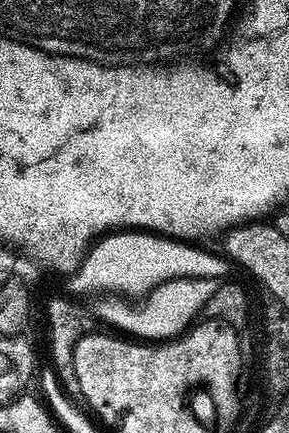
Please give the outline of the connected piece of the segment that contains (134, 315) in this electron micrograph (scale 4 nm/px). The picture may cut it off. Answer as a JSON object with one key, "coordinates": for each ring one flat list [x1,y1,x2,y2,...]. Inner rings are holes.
{"coordinates":[[192,277,168,280,145,296,144,307,132,309,126,304,129,302,104,299,101,300,104,302,99,305,98,313,102,320,112,323,116,328,122,330,119,332,133,338,152,343,170,341,181,336,193,324,193,321,203,312,208,299,216,293,219,284,219,280,214,278]]}

